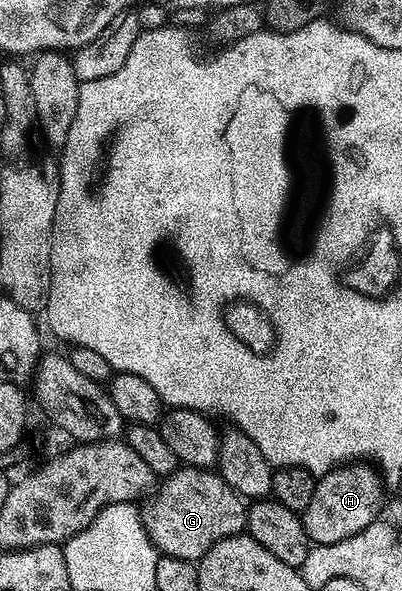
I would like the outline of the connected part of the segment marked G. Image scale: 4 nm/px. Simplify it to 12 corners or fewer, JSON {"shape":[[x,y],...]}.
{"shape":[[178,468],[141,510],[159,554],[197,563],[246,528],[247,502]]}

